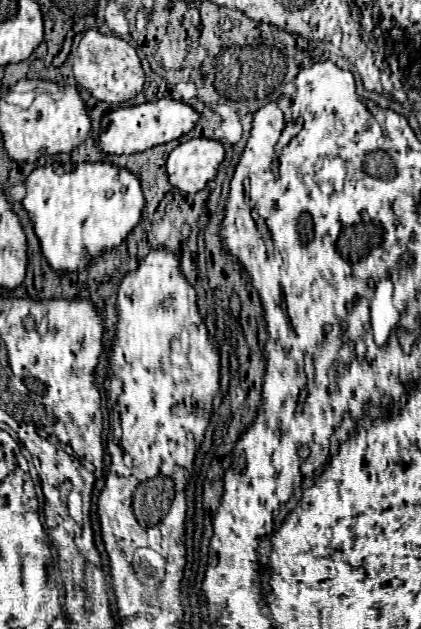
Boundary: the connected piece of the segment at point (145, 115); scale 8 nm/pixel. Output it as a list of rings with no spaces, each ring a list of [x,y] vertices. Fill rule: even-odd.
[[[162,98],[156,102],[144,102],[138,106],[122,106],[112,112],[108,112],[102,118],[104,132],[100,134],[98,140],[98,150],[104,154],[136,154],[144,152],[152,146],[166,144],[170,140],[180,138],[182,134],[188,134],[194,124],[198,122],[198,112],[190,108],[184,102],[176,102],[172,98]]]

